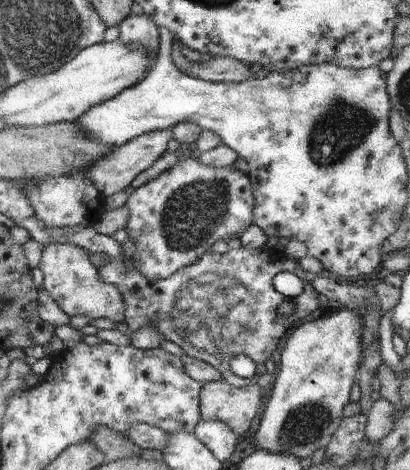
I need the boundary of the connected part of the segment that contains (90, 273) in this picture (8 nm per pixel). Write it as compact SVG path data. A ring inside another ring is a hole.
M52 243L47 244L42 249L42 258L39 264L39 269L44 275L43 286L46 292L56 301L56 304L70 316L86 316L89 320L98 320L98 318L110 318L115 323L125 320L125 304L118 290L118 287L105 283L98 276L98 269L90 262L88 252L79 246L72 243Z

